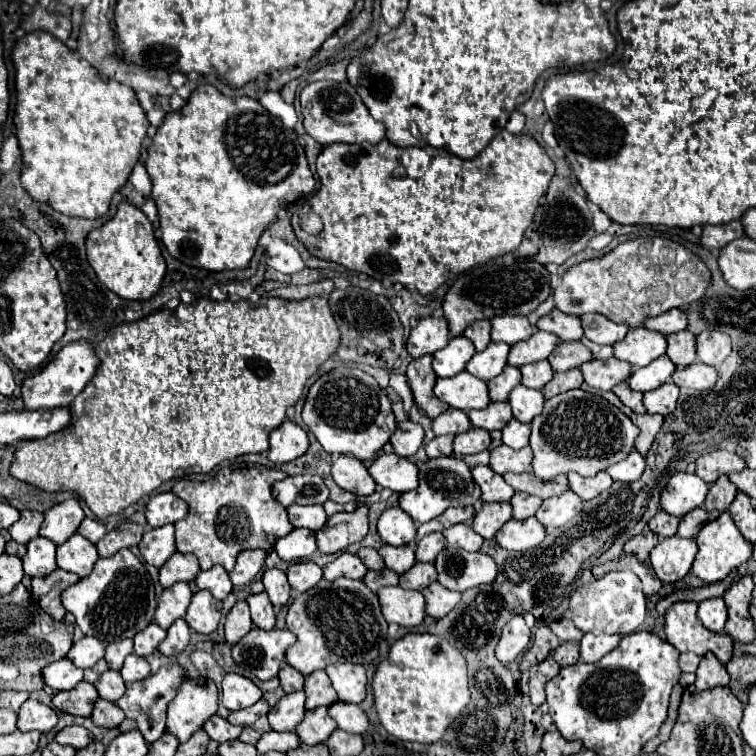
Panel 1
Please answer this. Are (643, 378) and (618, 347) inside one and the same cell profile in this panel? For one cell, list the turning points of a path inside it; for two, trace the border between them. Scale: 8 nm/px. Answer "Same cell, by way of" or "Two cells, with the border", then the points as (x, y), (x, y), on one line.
Two cells, with the border (633, 368), (639, 369), (643, 366), (651, 365), (651, 362), (654, 362), (655, 358), (660, 358), (666, 355)

